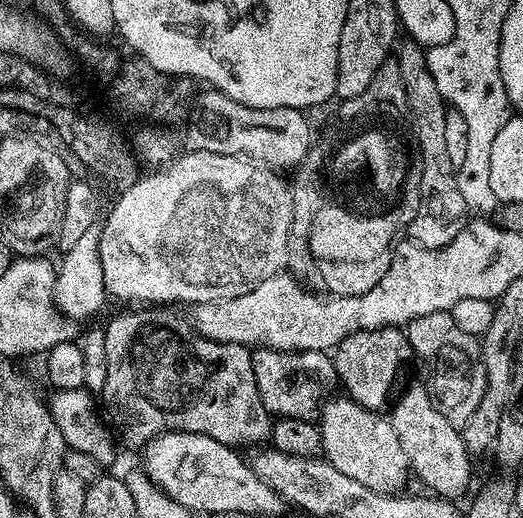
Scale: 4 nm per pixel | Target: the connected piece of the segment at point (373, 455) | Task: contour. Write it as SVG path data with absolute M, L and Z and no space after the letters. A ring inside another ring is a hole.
M339 395L326 401L324 409L323 404L319 409L318 427L322 434L323 459L332 464L334 470L342 470L342 474L354 478L354 482L362 482L362 486L370 490L385 494L399 493L408 476L410 480L410 469L402 442L398 442L398 434L394 434L391 419L349 400L347 395Z

